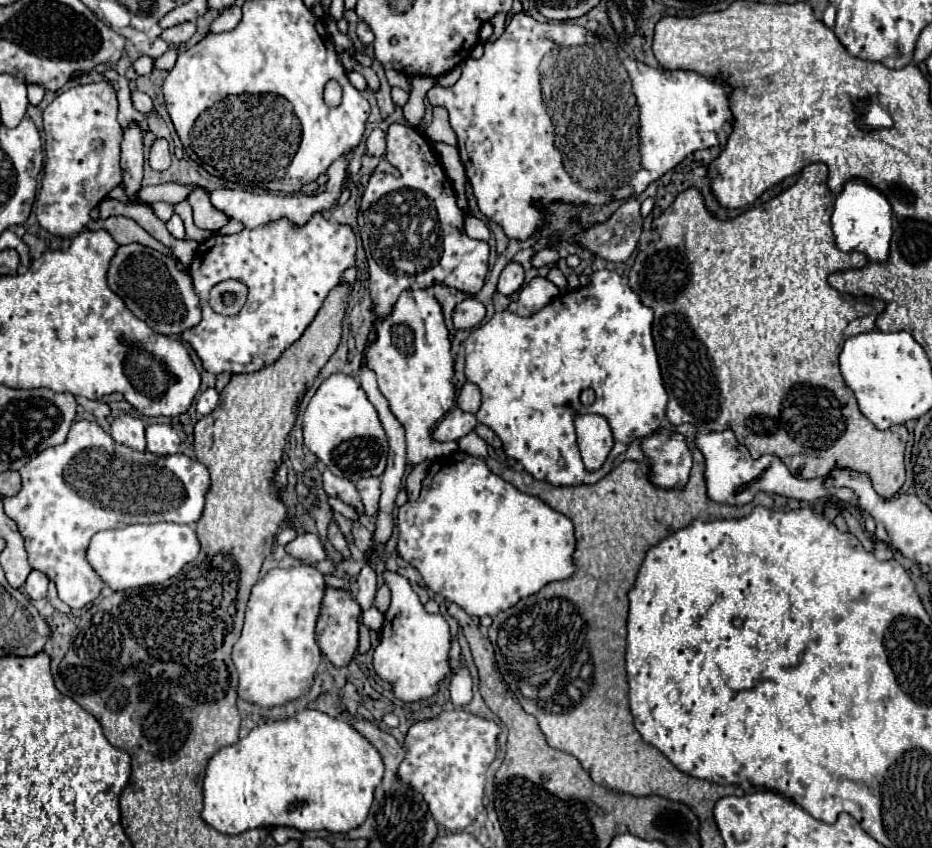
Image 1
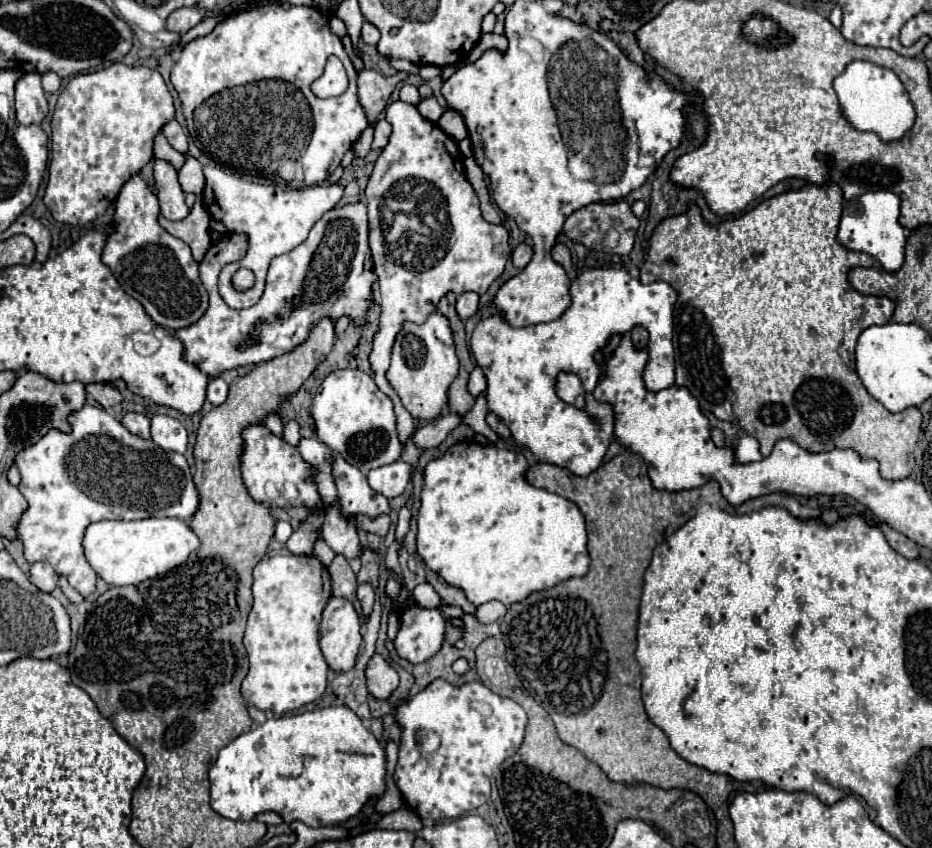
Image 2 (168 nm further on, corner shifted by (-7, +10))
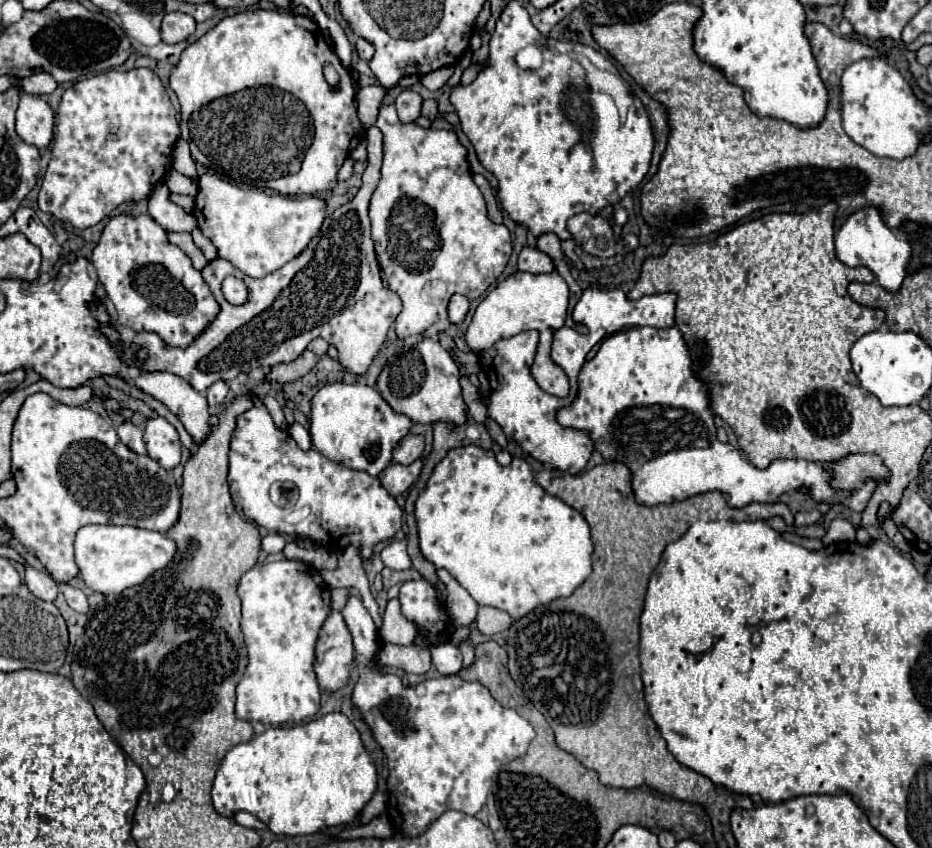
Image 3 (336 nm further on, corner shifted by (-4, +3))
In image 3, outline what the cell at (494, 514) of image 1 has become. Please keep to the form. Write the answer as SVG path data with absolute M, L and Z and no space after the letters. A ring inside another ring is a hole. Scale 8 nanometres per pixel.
M477 445L451 449L447 457L435 465L421 491L415 503L415 519L423 557L437 569L449 571L479 607L491 605L503 609L511 619L521 619L537 605L571 595L591 575L593 545L587 521L573 507L547 495L533 481L531 465L523 459L513 459L511 465L503 467L497 463L493 451Z

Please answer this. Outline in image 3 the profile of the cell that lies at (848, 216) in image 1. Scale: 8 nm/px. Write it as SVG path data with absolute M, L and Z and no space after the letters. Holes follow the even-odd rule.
M861 207L853 211L845 223L835 231L835 251L837 259L849 267L865 265L875 273L877 283L887 291L899 291L905 275L907 263L911 259L911 245L905 237L895 235L883 221L879 207Z

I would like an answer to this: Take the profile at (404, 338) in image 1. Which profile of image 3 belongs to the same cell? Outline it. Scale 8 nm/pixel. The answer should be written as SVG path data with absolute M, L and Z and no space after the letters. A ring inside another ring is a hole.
M425 337L421 343L411 345L401 353L403 355L397 355L391 363L387 363L377 381L379 393L383 399L387 399L393 411L407 415L413 423L465 423L467 405L461 397L459 367L455 365L453 357L439 345L439 341Z

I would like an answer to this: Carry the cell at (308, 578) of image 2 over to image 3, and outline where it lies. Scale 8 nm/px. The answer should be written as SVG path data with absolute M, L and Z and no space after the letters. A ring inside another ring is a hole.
M273 561L265 565L251 567L239 581L237 589L243 603L241 631L245 635L245 647L249 653L249 665L241 683L237 685L237 707L235 715L243 721L259 721L263 725L281 725L281 723L299 723L313 717L319 711L321 689L317 675L313 671L315 661L315 641L317 633L327 619L329 607L329 587L321 579L319 571L313 565L303 561Z

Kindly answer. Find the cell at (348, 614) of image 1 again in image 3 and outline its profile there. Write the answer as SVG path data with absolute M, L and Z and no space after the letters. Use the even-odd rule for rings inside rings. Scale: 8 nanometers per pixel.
M331 611L319 631L315 647L315 673L321 689L337 691L345 687L353 657L353 637L345 625L345 619L341 611Z

